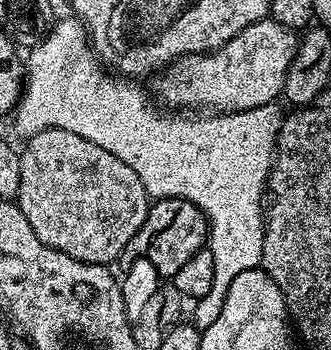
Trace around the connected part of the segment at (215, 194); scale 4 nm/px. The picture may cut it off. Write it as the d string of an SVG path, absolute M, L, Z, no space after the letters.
M59 18L50 34L41 43L29 48L24 90L16 116L24 126L34 131L42 131L45 127L63 127L68 129L68 133L84 137L84 141L100 145L100 149L108 149L112 157L120 157L120 161L124 161L124 165L140 177L151 200L187 199L204 212L208 220L208 250L212 253L212 265L216 265L216 277L212 281L212 289L208 289L208 293L193 304L192 323L199 329L205 329L222 315L224 297L230 292L232 281L236 281L240 273L258 267L262 262L266 236L264 192L268 187L284 111L278 108L277 102L272 102L247 111L206 113L203 119L185 119L182 113L158 115L157 109L146 100L145 93L134 84L137 82L111 73L103 66L82 20L69 18Z

